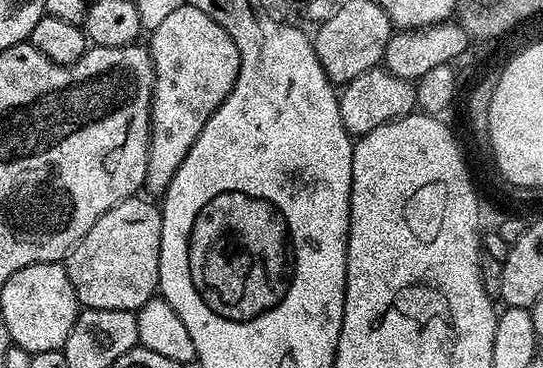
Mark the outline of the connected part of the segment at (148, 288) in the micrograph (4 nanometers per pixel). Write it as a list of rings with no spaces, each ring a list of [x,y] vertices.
[[[138,194],[132,195],[100,214],[100,218],[96,218],[96,226],[92,226],[92,230],[88,230],[88,234],[84,234],[84,238],[80,238],[80,242],[76,242],[73,250],[66,255],[64,267],[72,282],[72,290],[76,290],[76,298],[83,309],[137,313],[138,309],[155,299],[159,291],[162,209],[153,199],[141,200],[140,197]]]

